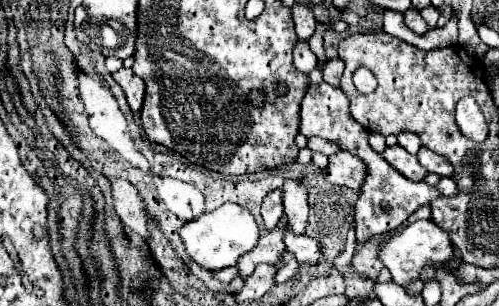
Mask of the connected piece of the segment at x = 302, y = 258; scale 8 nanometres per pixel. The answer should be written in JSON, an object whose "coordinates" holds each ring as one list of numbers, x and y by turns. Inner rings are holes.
{"coordinates":[[288,227,284,231,284,235,286,235,286,249,290,253,294,253,294,257,300,263,312,263,312,265,318,263,320,245,318,245,316,239,308,237,308,235,294,235]]}

